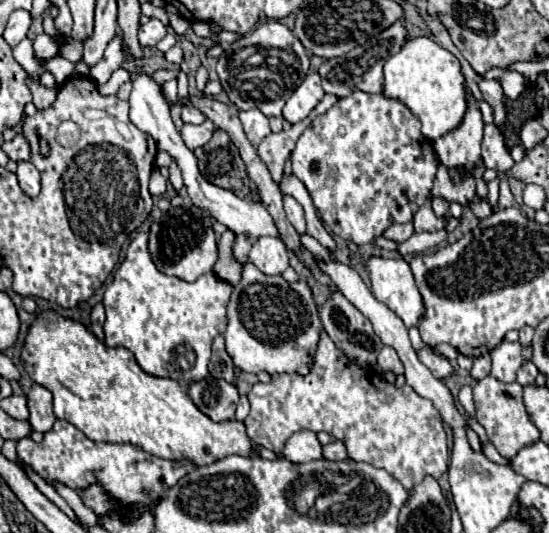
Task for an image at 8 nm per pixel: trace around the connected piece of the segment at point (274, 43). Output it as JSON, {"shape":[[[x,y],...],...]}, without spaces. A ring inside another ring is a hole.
{"shape":[[[268,20],[260,26],[256,26],[252,32],[248,32],[246,36],[242,36],[238,42],[234,42],[234,48],[246,48],[246,46],[262,46],[262,48],[282,48],[282,50],[292,50],[300,62],[298,68],[299,76],[305,77],[310,66],[306,48],[302,46],[302,42],[292,34],[290,28],[286,28],[282,22],[278,20]]]}

